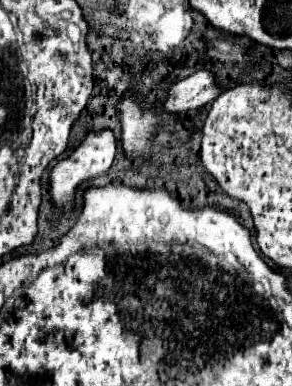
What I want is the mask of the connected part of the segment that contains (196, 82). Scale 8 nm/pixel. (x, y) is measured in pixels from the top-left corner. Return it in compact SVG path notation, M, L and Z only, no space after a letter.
M196 71L194 75L176 81L168 89L168 97L162 101L162 109L168 113L182 113L198 109L210 103L220 93L216 79L208 71Z

